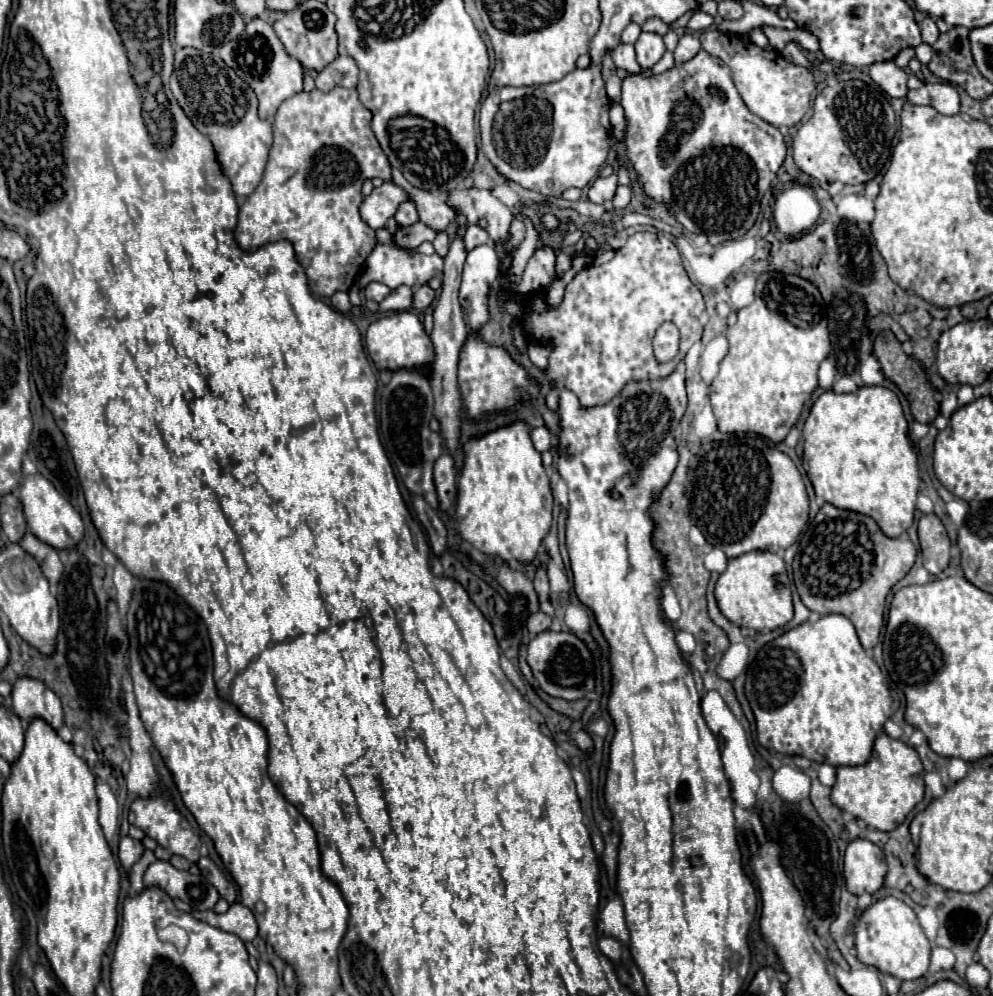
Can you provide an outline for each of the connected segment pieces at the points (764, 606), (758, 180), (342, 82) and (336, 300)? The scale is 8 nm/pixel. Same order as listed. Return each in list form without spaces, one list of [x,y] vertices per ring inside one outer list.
[[[754,550],[728,560],[726,570],[720,574],[714,596],[720,612],[734,624],[758,632],[770,632],[792,620],[792,590],[784,560],[768,550]]]
[[[700,50],[692,60],[680,64],[680,66],[674,66],[672,70],[666,70],[664,74],[660,76],[652,76],[652,78],[642,78],[638,74],[628,74],[624,80],[622,80],[622,100],[620,100],[624,112],[626,112],[626,120],[628,120],[628,132],[626,132],[626,154],[628,158],[634,162],[634,168],[636,172],[640,174],[642,178],[642,184],[644,184],[644,192],[656,200],[656,202],[662,202],[674,216],[676,220],[688,230],[688,232],[694,232],[694,234],[706,234],[708,236],[708,242],[710,244],[722,244],[724,240],[734,240],[734,238],[740,238],[744,236],[752,224],[756,222],[758,218],[758,212],[760,212],[760,200],[762,196],[766,194],[766,190],[770,188],[772,180],[776,178],[776,172],[780,170],[784,158],[786,158],[786,144],[784,144],[784,138],[780,134],[780,130],[764,120],[760,120],[758,116],[754,116],[746,104],[742,102],[742,98],[738,96],[736,92],[736,86],[730,78],[730,68],[716,56],[708,54],[706,50]]]
[[[338,56],[316,76],[316,88],[328,92],[334,86],[354,88],[358,82],[358,66],[350,56]]]
[[[338,291],[331,298],[332,306],[342,312],[346,313],[351,309],[348,292]]]

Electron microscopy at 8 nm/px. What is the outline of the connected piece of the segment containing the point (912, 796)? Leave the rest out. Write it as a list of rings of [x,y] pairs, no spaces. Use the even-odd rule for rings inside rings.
[[[880,732],[874,742],[872,756],[862,766],[838,766],[836,784],[832,786],[832,802],[850,812],[866,826],[890,832],[904,822],[908,812],[924,798],[924,768],[916,750],[902,740],[894,740]]]

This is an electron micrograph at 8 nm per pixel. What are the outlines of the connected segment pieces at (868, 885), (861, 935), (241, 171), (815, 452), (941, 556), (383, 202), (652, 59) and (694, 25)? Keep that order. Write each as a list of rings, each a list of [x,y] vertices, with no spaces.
[[[856,838],[848,844],[844,852],[844,878],[848,892],[856,896],[874,894],[882,886],[884,874],[884,852],[876,844],[862,838]]]
[[[886,896],[874,902],[858,920],[854,930],[854,946],[858,960],[866,966],[874,966],[880,972],[892,974],[900,980],[918,980],[924,976],[930,964],[930,942],[916,918],[916,912],[902,900]]]
[[[196,48],[176,50],[170,86],[194,126],[212,140],[218,162],[230,178],[236,196],[250,196],[262,180],[272,146],[272,120],[258,116],[256,92],[222,58],[214,60]]]
[[[862,386],[850,394],[824,392],[804,422],[804,458],[808,460],[808,478],[816,496],[836,508],[852,510],[874,518],[888,538],[898,538],[914,520],[914,504],[920,486],[918,458],[908,438],[908,424],[898,396],[882,386]]]
[[[924,514],[918,520],[918,536],[924,568],[930,574],[940,574],[950,560],[950,540],[936,514]]]
[[[384,182],[380,188],[374,188],[374,192],[364,198],[360,214],[368,226],[380,230],[386,226],[388,218],[394,218],[398,206],[406,200],[412,200],[412,196],[404,188],[396,186],[394,182]]]
[[[642,32],[640,38],[636,40],[634,48],[636,48],[638,64],[656,64],[662,58],[662,54],[666,52],[662,36],[652,34],[652,32]]]
[[[696,10],[694,14],[692,14],[692,18],[688,20],[688,30],[694,30],[694,32],[702,32],[702,30],[706,30],[706,28],[710,28],[714,24],[714,18],[710,16],[710,14],[704,14],[702,10]]]

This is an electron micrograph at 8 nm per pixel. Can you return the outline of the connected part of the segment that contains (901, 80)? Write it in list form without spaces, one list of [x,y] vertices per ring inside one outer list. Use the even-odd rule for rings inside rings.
[[[894,60],[872,64],[870,78],[892,98],[906,98],[908,94],[908,74],[904,68],[896,66]]]

